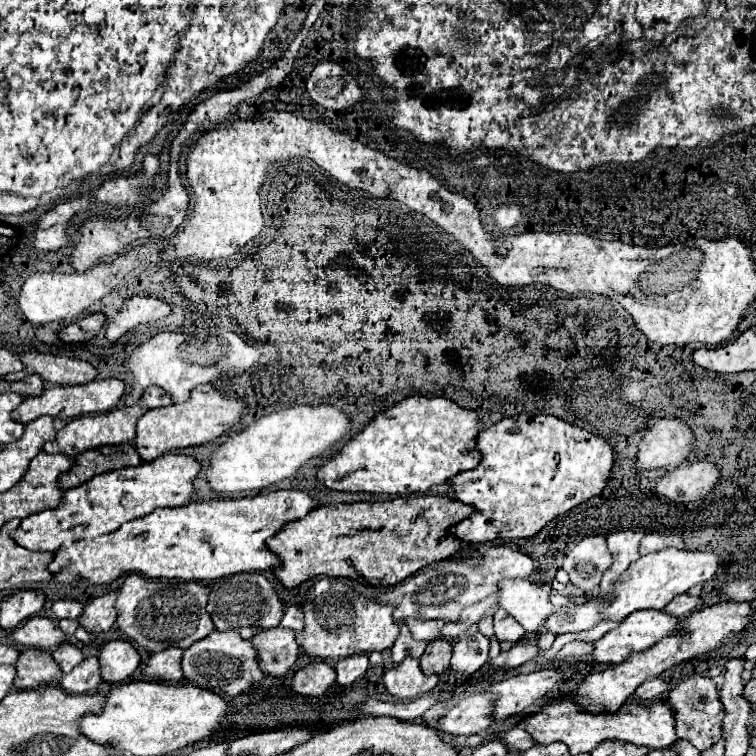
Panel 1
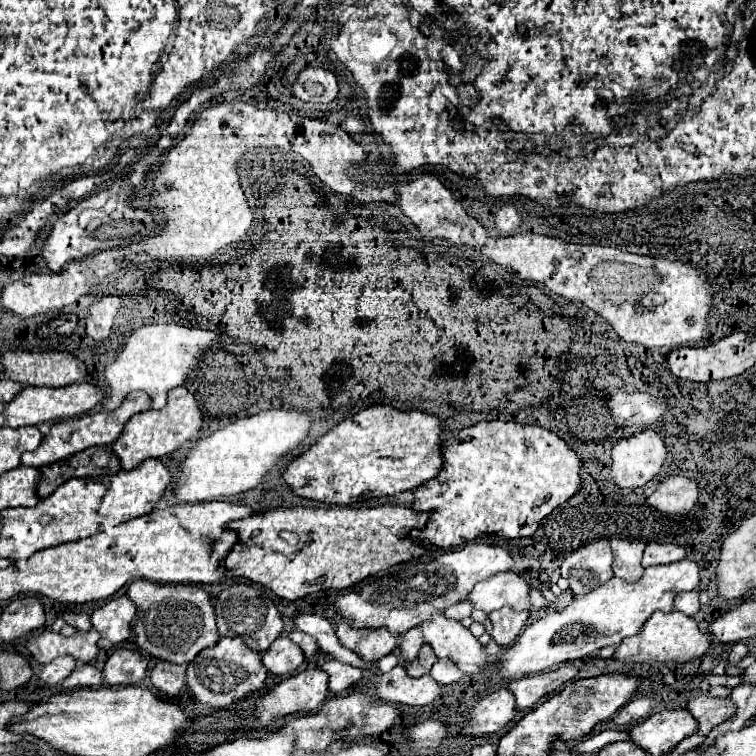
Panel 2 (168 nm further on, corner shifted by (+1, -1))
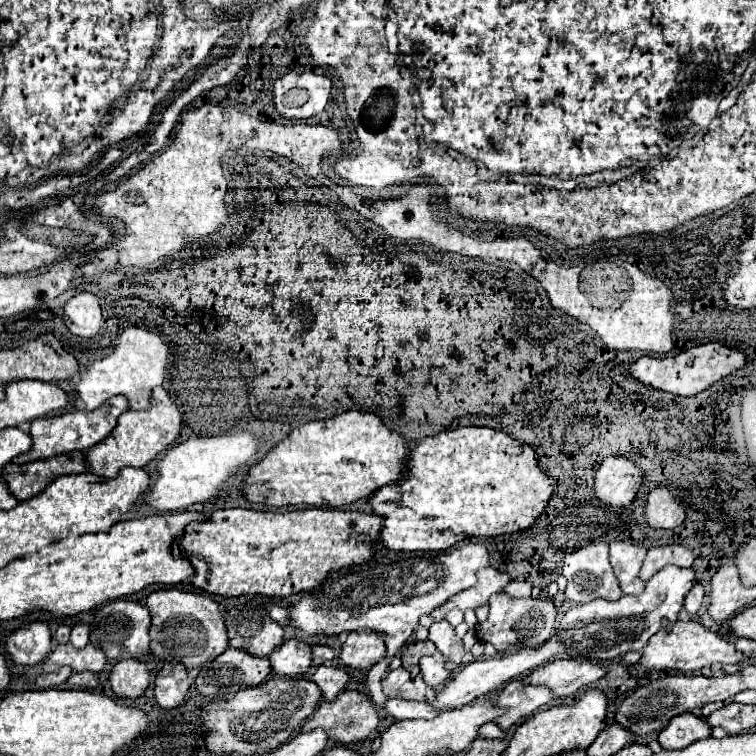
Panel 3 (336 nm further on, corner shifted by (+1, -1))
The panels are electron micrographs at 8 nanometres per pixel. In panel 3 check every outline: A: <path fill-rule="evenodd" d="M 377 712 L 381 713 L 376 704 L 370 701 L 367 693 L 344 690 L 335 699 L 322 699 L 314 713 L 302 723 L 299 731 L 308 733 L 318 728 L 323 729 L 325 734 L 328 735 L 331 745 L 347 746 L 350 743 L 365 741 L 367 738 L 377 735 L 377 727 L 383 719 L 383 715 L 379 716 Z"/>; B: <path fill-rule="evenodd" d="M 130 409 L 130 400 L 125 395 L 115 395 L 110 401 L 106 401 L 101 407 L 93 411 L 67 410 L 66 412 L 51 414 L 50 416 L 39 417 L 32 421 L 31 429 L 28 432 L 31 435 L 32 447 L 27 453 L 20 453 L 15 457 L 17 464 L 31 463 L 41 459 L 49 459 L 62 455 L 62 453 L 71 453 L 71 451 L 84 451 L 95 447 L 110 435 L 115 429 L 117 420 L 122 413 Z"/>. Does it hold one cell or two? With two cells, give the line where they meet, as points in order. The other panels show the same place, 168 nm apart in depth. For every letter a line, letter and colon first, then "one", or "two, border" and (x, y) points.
A: one
B: one

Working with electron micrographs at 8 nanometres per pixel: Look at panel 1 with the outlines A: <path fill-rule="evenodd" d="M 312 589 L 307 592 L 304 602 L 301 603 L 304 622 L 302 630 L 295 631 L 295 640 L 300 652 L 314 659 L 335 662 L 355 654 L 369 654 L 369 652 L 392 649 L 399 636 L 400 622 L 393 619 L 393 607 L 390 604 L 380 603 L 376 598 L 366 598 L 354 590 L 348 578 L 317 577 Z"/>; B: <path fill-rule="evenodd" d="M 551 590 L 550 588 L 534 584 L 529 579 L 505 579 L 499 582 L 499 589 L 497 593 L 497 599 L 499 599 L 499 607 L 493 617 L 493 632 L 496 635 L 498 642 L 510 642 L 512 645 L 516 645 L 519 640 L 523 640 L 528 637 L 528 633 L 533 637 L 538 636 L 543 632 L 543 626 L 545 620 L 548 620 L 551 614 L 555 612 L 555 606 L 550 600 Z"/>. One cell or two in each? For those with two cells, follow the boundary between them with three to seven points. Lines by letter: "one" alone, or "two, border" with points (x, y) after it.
A: one
B: two, border (499, 607), (501, 606), (510, 614), (527, 633)

